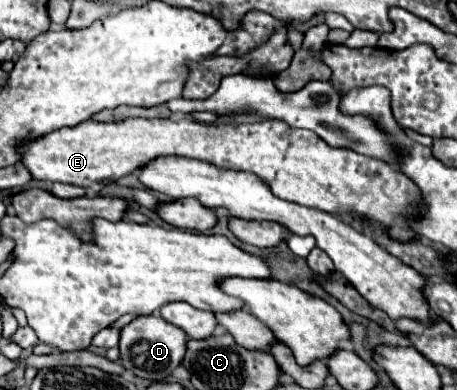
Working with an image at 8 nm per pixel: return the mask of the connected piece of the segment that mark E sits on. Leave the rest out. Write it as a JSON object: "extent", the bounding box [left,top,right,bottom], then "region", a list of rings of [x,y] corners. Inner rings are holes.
{"extent":[18,117,420,241],"region":[[[190,117],[184,119],[124,119],[116,123],[98,123],[88,119],[78,127],[66,127],[42,135],[38,139],[28,139],[18,145],[20,163],[30,171],[34,179],[40,181],[60,181],[84,187],[92,193],[98,193],[102,185],[110,181],[118,181],[120,177],[136,171],[148,161],[160,155],[182,155],[190,159],[200,159],[214,163],[216,167],[226,167],[234,171],[254,171],[260,179],[272,189],[272,193],[280,199],[294,201],[298,205],[314,207],[332,215],[338,215],[342,221],[352,223],[352,213],[382,223],[388,227],[390,235],[400,241],[408,241],[414,237],[414,231],[406,223],[406,215],[412,215],[414,205],[418,203],[420,191],[418,187],[392,165],[372,159],[366,155],[358,155],[352,149],[334,149],[326,145],[314,131],[308,129],[290,129],[280,121],[260,121],[260,123],[220,123],[220,125],[202,125]]]}

